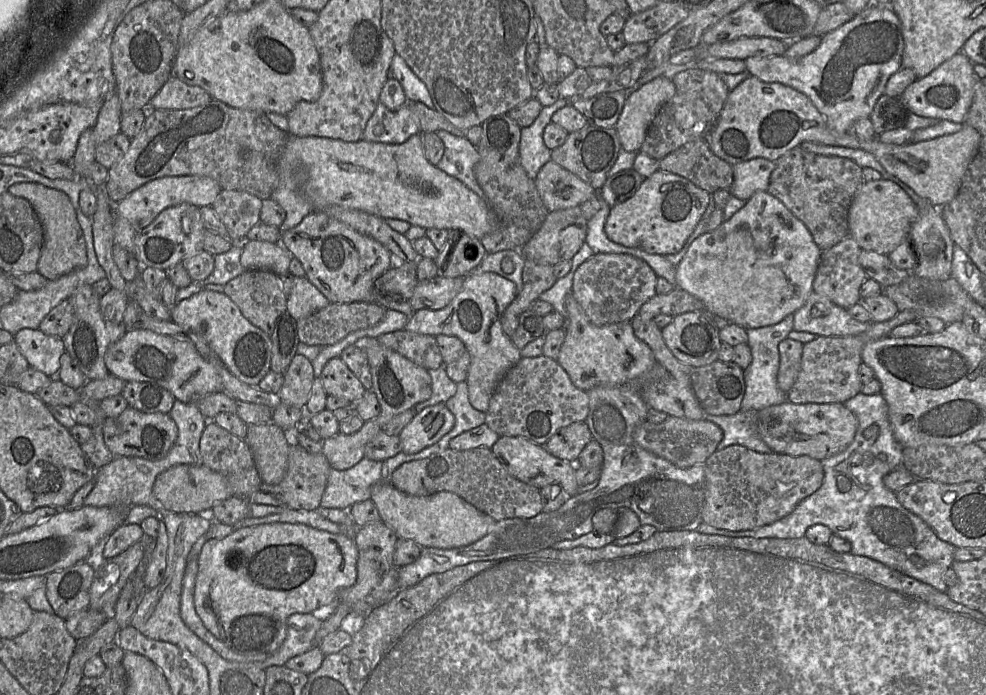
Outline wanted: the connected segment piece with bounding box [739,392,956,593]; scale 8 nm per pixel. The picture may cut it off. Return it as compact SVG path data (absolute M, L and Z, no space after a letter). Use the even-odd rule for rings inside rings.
M859 392L854 397L845 401L843 405L856 416L858 428L852 442L843 451L821 460L824 471L821 487L812 495L802 500L789 515L756 529L739 531L739 535L741 535L739 537L801 538L805 536L809 527L823 524L833 534L847 540L851 544L850 553L877 560L894 570L920 582L929 584L940 592L946 593L949 587L943 581L943 573L952 566L956 547L941 540L933 529L920 517L903 507L898 501L895 492L888 489L883 482L883 478L888 473L902 467L903 449L894 437L885 399L880 393L865 395ZM871 425L876 425L880 428L880 434L875 440L867 439L864 436L864 431ZM913 555L923 558L925 566L917 568L912 562Z

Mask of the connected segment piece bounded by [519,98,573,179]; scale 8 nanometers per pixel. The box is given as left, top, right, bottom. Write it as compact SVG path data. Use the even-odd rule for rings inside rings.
M559 98L550 106L542 107L535 121L521 128L519 153L521 164L527 175L535 179L541 167L551 161L551 151L543 142L545 127L551 122L552 115L560 108L569 104L573 99Z

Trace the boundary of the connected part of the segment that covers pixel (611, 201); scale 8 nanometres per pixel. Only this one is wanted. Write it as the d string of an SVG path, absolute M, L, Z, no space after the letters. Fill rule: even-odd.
M633 168L623 170L607 177L597 194L606 204L614 207L633 196L644 180L645 177Z

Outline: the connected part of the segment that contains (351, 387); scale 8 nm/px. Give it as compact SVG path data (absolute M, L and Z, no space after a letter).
M340 357L332 358L325 364L319 379L328 395L343 397L353 404L367 391Z

